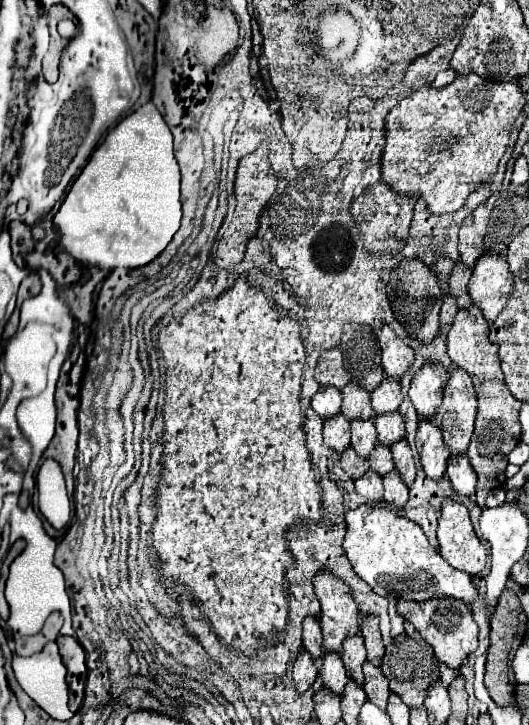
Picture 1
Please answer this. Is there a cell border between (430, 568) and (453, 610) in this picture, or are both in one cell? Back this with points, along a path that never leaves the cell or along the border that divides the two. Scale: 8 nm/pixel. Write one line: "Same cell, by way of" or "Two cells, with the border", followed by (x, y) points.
Two cells, with the border (398, 600), (425, 602), (429, 601), (429, 599), (450, 597), (461, 600), (470, 606)

